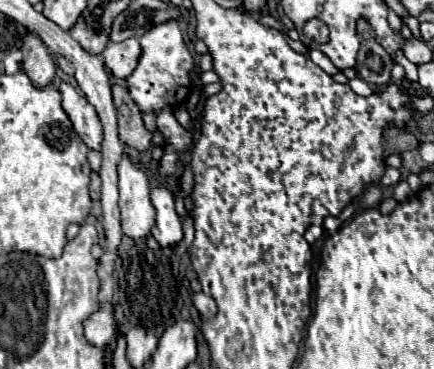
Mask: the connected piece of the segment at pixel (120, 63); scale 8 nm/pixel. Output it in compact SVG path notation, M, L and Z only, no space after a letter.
M129 38L119 44L109 42L107 48L103 50L105 66L109 68L109 72L115 78L121 78L121 80L125 80L135 70L135 64L139 64L141 54L143 54L143 50L141 50L137 38Z

